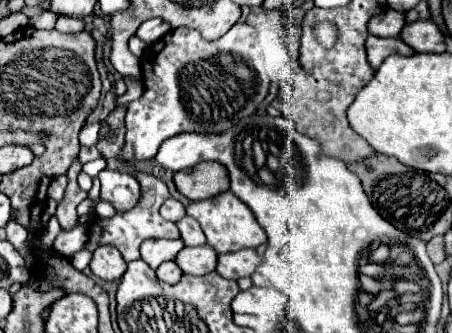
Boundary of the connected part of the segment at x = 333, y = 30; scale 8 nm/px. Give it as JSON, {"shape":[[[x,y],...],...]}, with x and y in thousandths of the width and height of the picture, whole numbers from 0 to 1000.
{"shape":[[[704,69],[704,75],[695,81],[695,105],[699,105],[704,129],[708,129],[717,147],[726,147],[726,141],[739,135],[739,123],[743,123],[743,111],[748,111],[748,81],[735,75],[735,69]]]}

